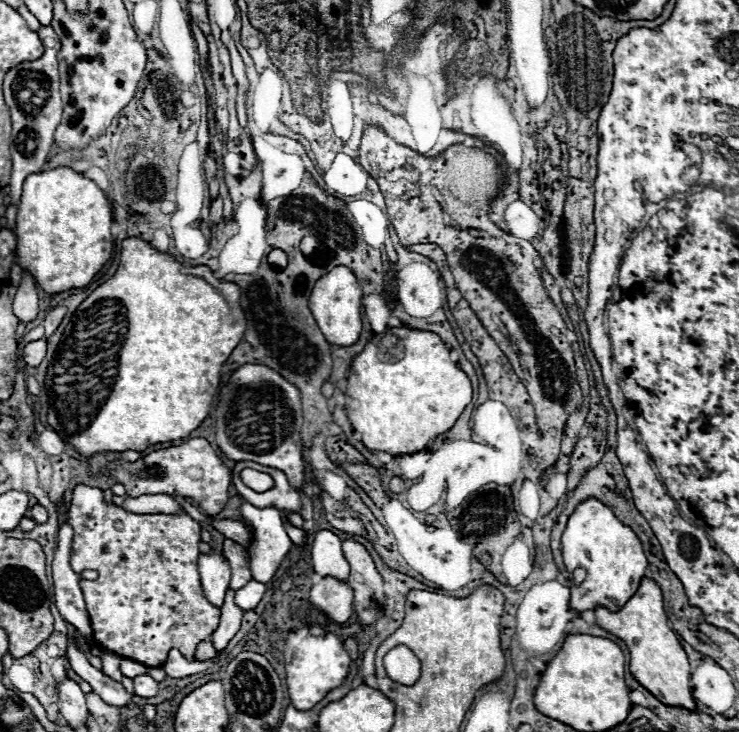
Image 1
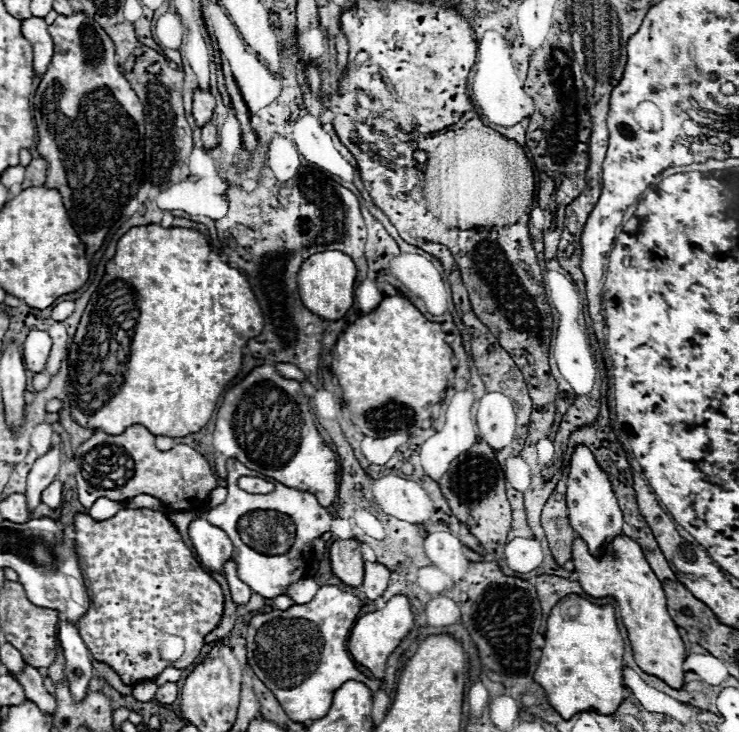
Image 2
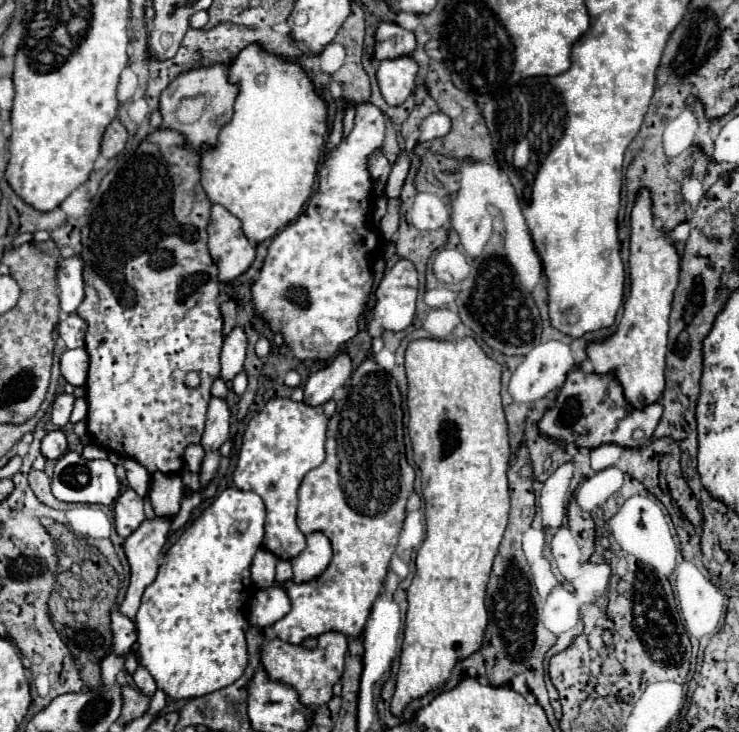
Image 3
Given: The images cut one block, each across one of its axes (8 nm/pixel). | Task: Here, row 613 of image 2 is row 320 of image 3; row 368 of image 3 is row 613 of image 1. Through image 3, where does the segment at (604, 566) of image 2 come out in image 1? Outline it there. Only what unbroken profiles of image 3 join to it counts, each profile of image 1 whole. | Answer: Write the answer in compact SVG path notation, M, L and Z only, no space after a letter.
M644 578L638 592L626 602L626 606L622 606L618 612L596 608L594 616L600 628L626 642L630 650L630 672L648 692L652 692L666 706L676 706L690 712L696 710L690 686L690 664L684 648L678 642L676 632L668 628L668 618L662 604L662 590L656 582Z

